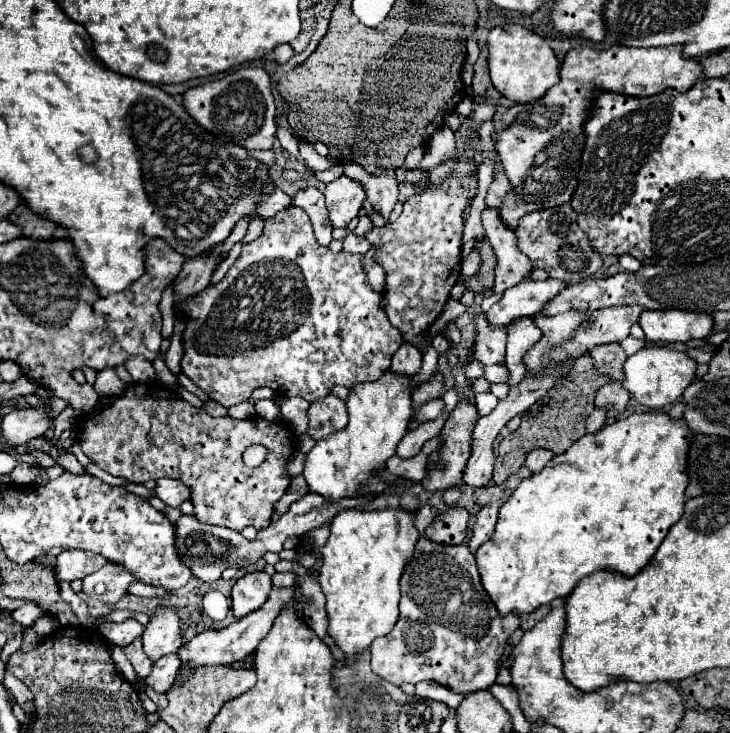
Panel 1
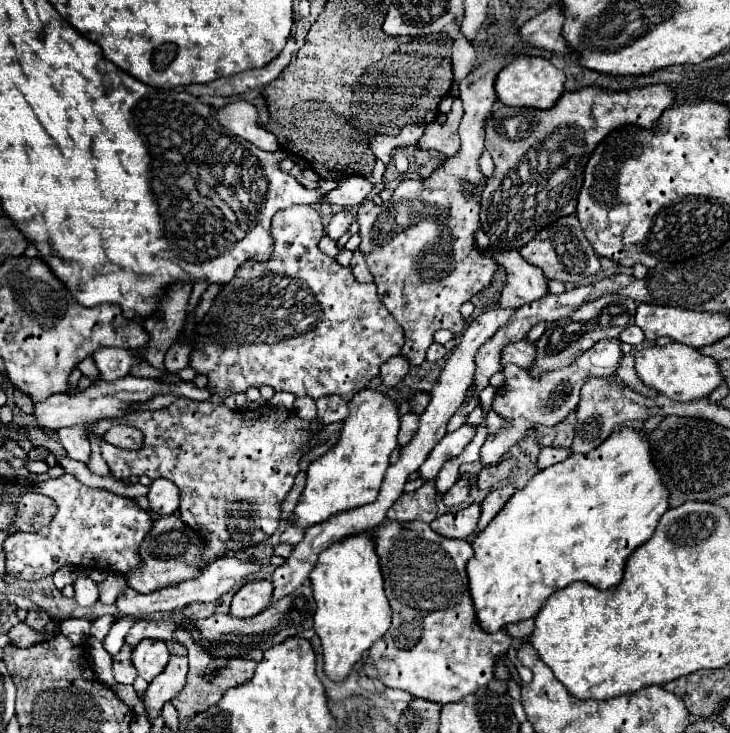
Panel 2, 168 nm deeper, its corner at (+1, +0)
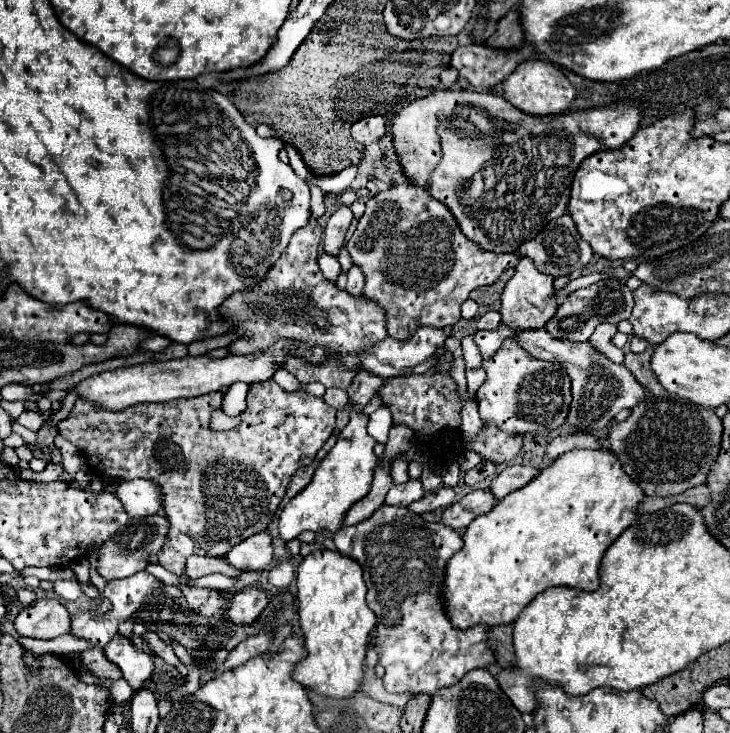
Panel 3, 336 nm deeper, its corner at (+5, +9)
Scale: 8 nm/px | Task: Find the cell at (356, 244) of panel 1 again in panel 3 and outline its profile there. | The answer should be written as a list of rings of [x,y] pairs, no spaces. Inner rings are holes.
[[[351,265],[351,269],[347,271],[347,291],[351,295],[361,295],[363,285],[365,285],[363,271],[359,271],[359,265]]]

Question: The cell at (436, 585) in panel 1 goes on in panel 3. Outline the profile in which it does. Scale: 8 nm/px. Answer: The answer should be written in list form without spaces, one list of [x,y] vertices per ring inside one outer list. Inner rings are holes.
[[[379,507],[369,519],[343,527],[333,537],[339,553],[359,561],[363,565],[363,577],[367,581],[367,605],[377,615],[375,627],[375,651],[379,653],[379,663],[385,669],[383,685],[391,693],[427,693],[435,695],[443,687],[451,687],[465,673],[477,667],[489,667],[495,663],[495,653],[487,641],[489,625],[475,625],[467,631],[453,627],[445,599],[445,567],[453,553],[463,547],[463,539],[457,531],[441,523],[427,523],[417,513],[411,513],[407,507]]]

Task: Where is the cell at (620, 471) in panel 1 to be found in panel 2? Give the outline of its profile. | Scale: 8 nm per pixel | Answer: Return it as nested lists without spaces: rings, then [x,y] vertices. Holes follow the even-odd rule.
[[[621,428],[597,450],[573,454],[565,462],[537,472],[523,490],[517,490],[507,500],[489,526],[477,532],[471,544],[475,554],[467,562],[467,578],[479,626],[487,632],[495,632],[507,624],[533,618],[553,592],[571,582],[587,582],[599,590],[609,590],[619,584],[625,560],[637,546],[653,536],[653,530],[667,508],[667,488],[663,488],[661,474],[651,462],[643,430]]]

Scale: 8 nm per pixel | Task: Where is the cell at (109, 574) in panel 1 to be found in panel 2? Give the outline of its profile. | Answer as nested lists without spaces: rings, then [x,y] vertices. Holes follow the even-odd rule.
[[[81,576],[73,582],[75,588],[75,602],[83,608],[93,606],[99,600],[99,592],[97,592],[97,584],[89,578],[89,576]]]

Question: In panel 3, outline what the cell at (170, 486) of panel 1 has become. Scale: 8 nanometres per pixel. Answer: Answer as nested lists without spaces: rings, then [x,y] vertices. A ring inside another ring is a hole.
[[[133,479],[123,481],[115,495],[127,509],[127,513],[135,519],[155,515],[163,507],[163,491],[151,479]]]

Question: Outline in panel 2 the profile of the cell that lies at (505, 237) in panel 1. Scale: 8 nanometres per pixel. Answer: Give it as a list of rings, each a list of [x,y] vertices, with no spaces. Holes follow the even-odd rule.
[[[517,250],[493,252],[495,260],[507,270],[507,284],[501,292],[501,308],[517,308],[547,294],[547,278],[527,260],[521,258]]]

